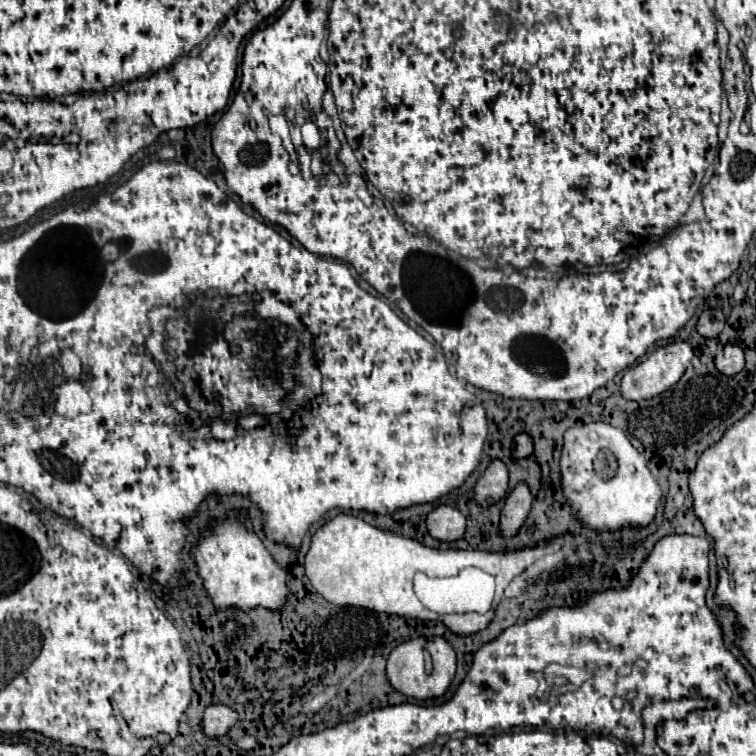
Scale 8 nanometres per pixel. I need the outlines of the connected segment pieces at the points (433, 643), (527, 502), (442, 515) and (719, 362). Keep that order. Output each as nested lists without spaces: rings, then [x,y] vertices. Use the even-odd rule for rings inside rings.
[[[418,637],[400,643],[388,657],[388,681],[390,685],[414,699],[430,699],[436,695],[444,695],[446,689],[450,687],[454,673],[456,673],[456,653],[452,645],[444,637]],[[424,651],[430,653],[432,657],[432,671],[426,671],[426,661],[424,661]]]
[[[518,483],[512,493],[506,497],[506,503],[502,507],[502,519],[500,519],[500,533],[510,537],[514,535],[522,523],[526,521],[532,505],[532,493],[528,483]]]
[[[438,505],[428,513],[426,525],[432,537],[440,541],[456,541],[466,531],[466,517],[454,505]]]
[[[726,345],[714,359],[716,369],[724,375],[736,375],[744,369],[744,351],[738,345]]]

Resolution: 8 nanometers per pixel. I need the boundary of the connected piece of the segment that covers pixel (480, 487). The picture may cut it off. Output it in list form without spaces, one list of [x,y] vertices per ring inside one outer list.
[[[492,459],[488,469],[482,473],[474,487],[474,497],[482,507],[490,507],[498,503],[508,491],[508,469],[504,461]]]

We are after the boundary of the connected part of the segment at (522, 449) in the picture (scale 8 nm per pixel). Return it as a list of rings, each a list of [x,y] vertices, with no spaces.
[[[518,433],[514,437],[514,445],[512,445],[512,455],[514,459],[522,459],[522,457],[528,457],[534,449],[534,443],[532,443],[532,437],[528,433]]]

